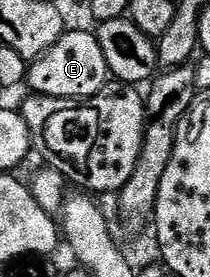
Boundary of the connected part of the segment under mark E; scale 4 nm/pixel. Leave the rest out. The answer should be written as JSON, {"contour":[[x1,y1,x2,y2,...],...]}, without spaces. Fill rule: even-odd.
{"contour":[[68,30,65,31,62,38,58,38,58,42,54,42,54,46,50,46,50,50,46,50,46,54,42,54,37,60,29,63,26,84,29,89,32,87,31,91,38,96,49,96,51,100,78,100,83,102,102,91,109,82,110,73,106,54,102,54,102,46,98,42,95,31,72,32,72,30]]}

